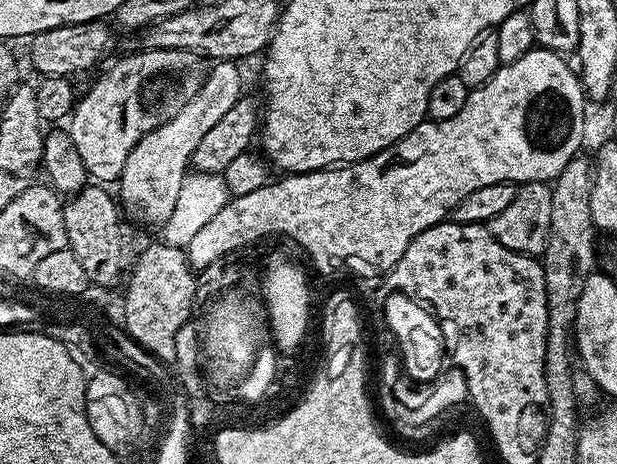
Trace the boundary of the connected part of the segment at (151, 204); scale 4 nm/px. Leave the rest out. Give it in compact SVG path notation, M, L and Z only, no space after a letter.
M218 60L213 67L206 72L197 95L169 123L143 136L129 153L118 186L121 193L119 199L126 216L128 214L141 223L155 227L161 227L169 219L177 205L196 145L243 96L243 77L238 68L240 66L234 60Z

